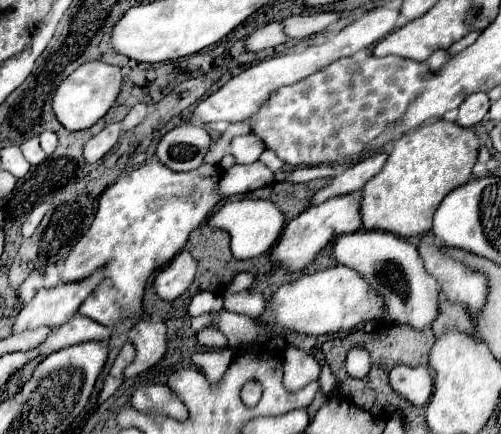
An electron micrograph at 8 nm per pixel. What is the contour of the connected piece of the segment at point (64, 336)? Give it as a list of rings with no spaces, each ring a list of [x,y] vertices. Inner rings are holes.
[[[75,314],[71,320],[67,320],[63,326],[59,326],[37,350],[25,352],[25,356],[29,362],[39,354],[47,356],[55,350],[61,350],[61,348],[67,348],[73,344],[81,344],[87,340],[109,340],[109,334],[111,334],[109,328],[105,328],[105,326],[97,324],[95,320],[89,320],[81,314]]]

